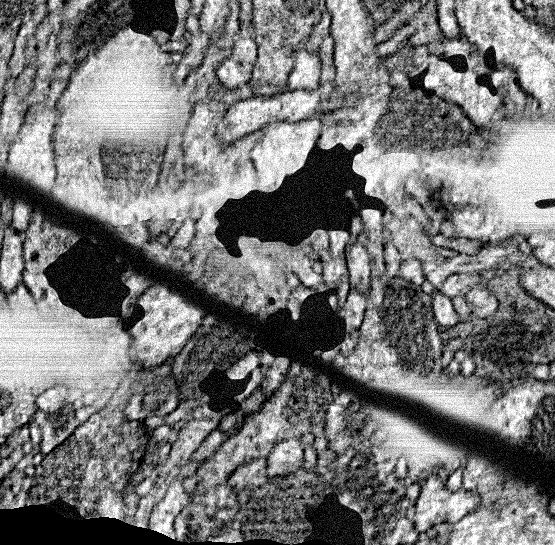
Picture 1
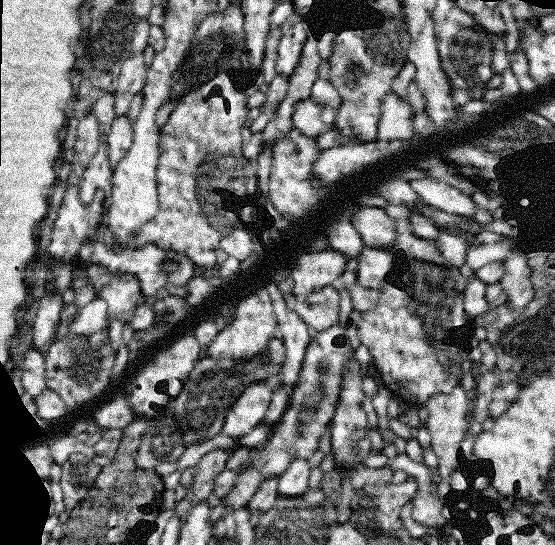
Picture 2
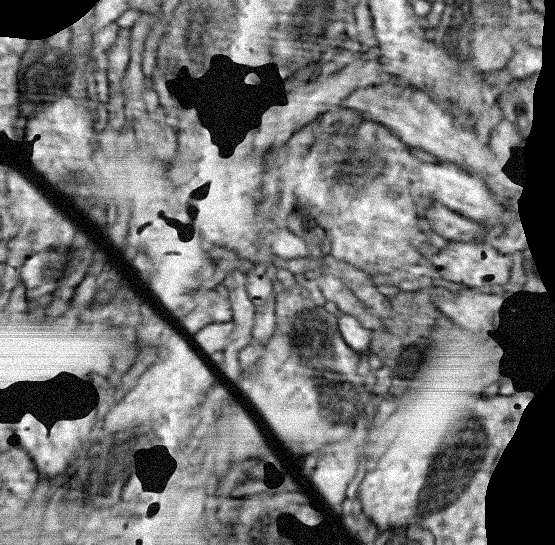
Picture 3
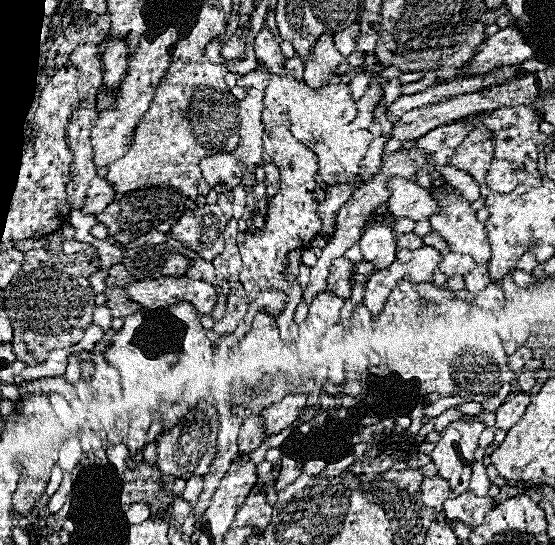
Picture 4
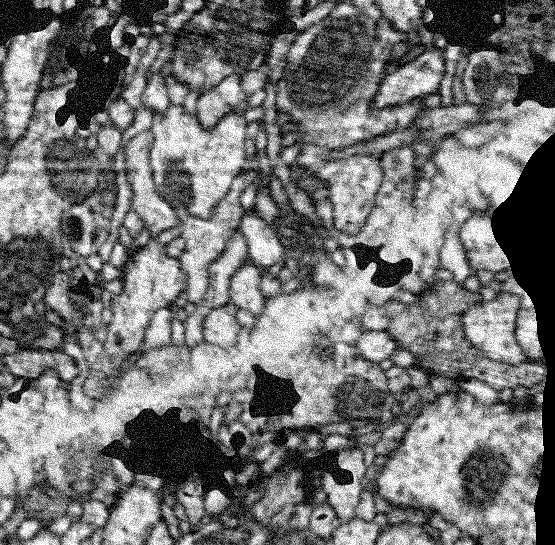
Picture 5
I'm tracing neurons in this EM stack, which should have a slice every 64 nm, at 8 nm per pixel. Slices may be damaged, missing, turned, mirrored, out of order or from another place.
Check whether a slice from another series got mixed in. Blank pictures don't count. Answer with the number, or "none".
none

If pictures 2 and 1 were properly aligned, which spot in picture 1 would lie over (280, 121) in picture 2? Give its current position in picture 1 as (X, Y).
(202, 67)

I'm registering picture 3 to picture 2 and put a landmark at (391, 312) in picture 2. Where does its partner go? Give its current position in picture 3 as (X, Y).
(276, 367)

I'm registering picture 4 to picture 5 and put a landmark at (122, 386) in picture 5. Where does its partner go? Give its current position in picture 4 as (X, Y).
(249, 320)

